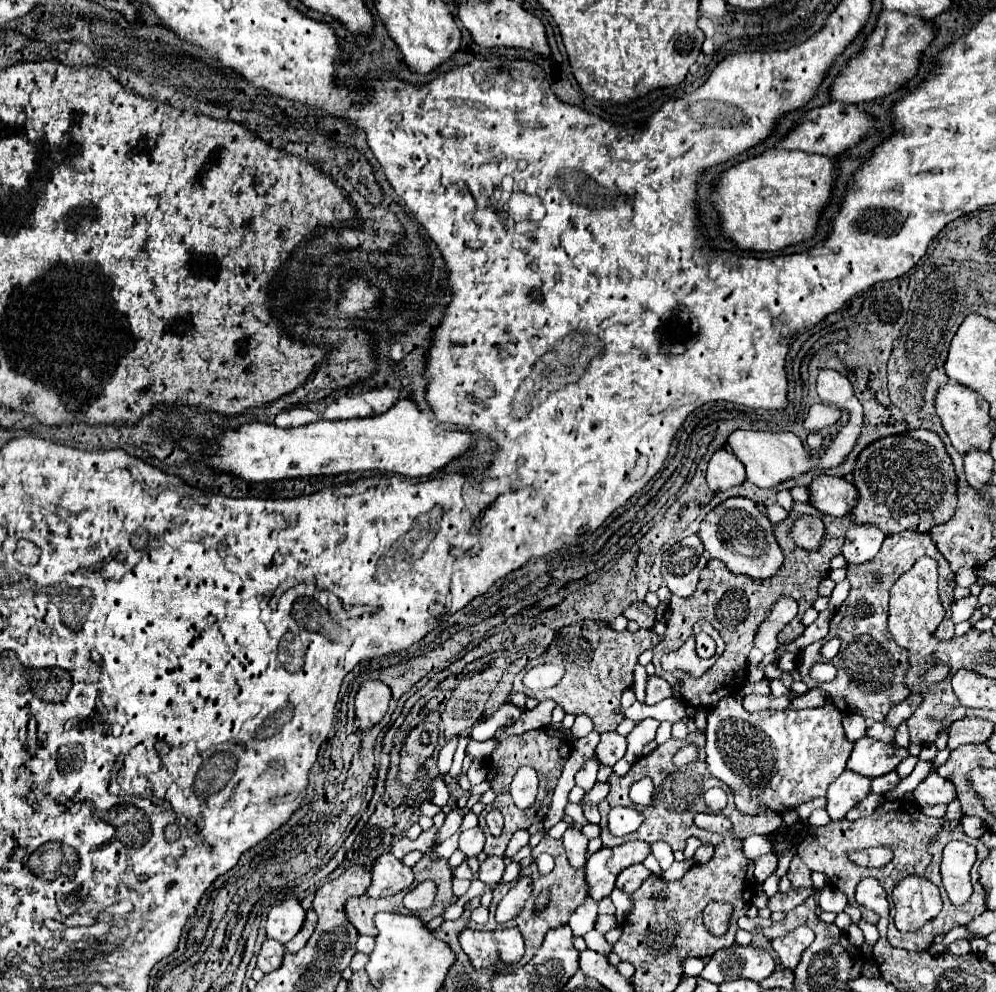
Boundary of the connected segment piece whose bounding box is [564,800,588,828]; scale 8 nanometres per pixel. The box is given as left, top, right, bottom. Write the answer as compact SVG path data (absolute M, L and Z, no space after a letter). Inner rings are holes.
M568 800L568 804L566 804L566 810L564 810L564 812L566 812L566 816L570 816L570 818L576 822L576 826L578 826L578 828L582 828L584 824L588 824L588 822L586 822L586 818L584 818L584 814L582 814L582 806L580 806L580 804L574 804L574 802L570 802L570 800Z

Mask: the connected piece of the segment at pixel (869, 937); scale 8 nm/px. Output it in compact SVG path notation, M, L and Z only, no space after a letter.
M860 918L858 926L860 926L860 930L864 930L864 942L866 942L866 944L870 944L870 948L872 948L872 946L876 944L876 940L880 938L880 936L878 936L876 926L874 926L874 924L870 924L870 922L866 922L864 918Z

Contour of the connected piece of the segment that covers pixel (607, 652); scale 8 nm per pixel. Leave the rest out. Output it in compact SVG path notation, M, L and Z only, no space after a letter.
M578 622L562 628L550 644L550 650L544 654L544 662L562 662L566 666L566 674L558 686L546 692L544 698L556 700L566 714L590 716L594 730L600 734L616 730L624 716L614 714L614 708L620 706L622 692L634 680L636 660L644 650L654 648L660 640L662 636L654 630L638 630L636 634L630 630L616 632L602 622Z

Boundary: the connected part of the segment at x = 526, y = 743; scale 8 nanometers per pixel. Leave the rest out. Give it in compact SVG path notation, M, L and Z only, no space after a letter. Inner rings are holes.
M498 730L496 734L496 740L500 742L498 748L494 750L494 754L490 756L488 760L488 780L492 782L492 790L496 792L496 800L492 804L486 806L486 812L490 812L490 808L496 808L502 812L504 816L504 828L502 828L502 834L500 836L492 836L488 832L488 826L486 826L486 820L484 820L484 814L480 814L480 826L486 834L486 846L484 846L484 852L488 856L504 856L504 850L506 850L506 844L508 840L512 838L512 834L516 830L526 830L530 828L534 822L542 822L546 818L546 812L550 808L550 800L552 800L552 786L554 782L560 778L560 772L562 772L562 766L564 766L564 760L570 756L570 746L564 744L562 740L558 738L552 738L548 736L546 730L532 730L532 732L526 732L522 736L506 736L502 734L502 730ZM518 766L532 766L540 778L540 784L538 784L538 796L536 796L536 804L532 804L530 808L526 810L520 810L512 804L512 798L510 798L510 782L512 782L512 776L514 772L518 770Z

